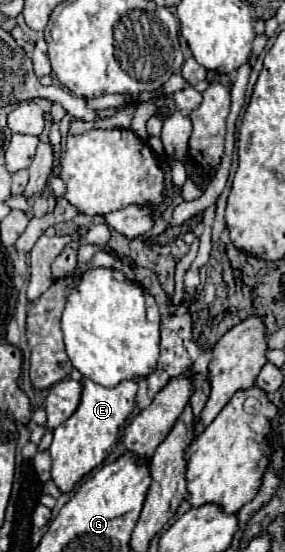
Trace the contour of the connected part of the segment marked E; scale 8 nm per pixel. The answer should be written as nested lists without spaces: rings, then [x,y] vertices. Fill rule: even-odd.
[[[84,378],[82,386],[84,390],[80,406],[64,424],[54,430],[54,440],[50,446],[52,482],[60,488],[60,492],[70,492],[78,480],[82,480],[88,472],[102,464],[104,458],[116,448],[120,428],[124,426],[128,414],[134,410],[134,398],[138,392],[136,382],[104,388]]]

